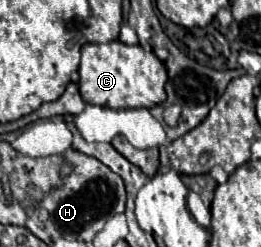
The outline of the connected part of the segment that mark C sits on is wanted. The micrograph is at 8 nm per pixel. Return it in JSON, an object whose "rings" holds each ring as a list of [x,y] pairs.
{"rings":[[[119,40],[107,44],[85,44],[81,48],[79,64],[79,92],[87,104],[109,106],[109,108],[151,108],[165,102],[167,70],[163,62],[143,50],[139,44],[127,46]]]}

